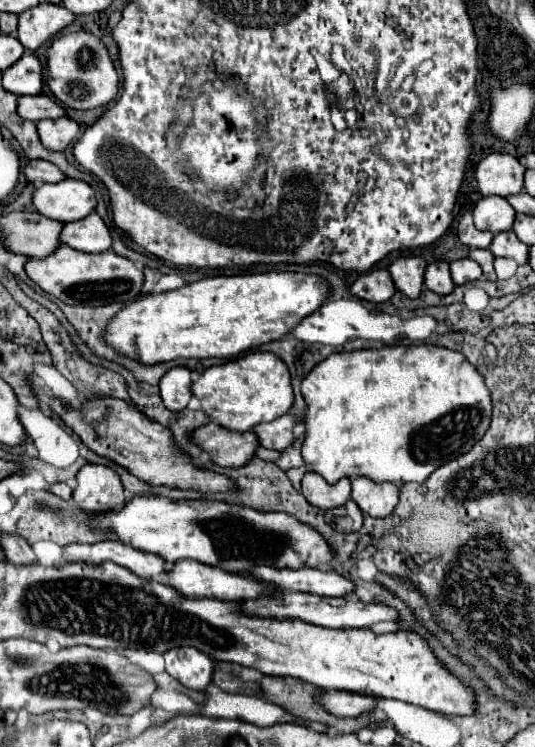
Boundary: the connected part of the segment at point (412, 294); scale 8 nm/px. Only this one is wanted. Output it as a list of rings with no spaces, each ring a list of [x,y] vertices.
[[[398,257],[388,267],[396,289],[410,299],[416,299],[422,291],[424,269],[426,269],[426,261],[422,257]]]

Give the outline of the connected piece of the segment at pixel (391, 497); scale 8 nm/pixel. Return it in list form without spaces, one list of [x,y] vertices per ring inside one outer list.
[[[352,479],[352,497],[358,507],[370,517],[388,517],[400,499],[400,489],[394,483],[374,483],[372,479]]]

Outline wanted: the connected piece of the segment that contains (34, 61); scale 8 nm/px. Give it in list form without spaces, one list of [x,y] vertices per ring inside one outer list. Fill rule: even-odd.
[[[32,51],[24,55],[4,71],[4,89],[16,95],[38,95],[44,85],[44,65]]]

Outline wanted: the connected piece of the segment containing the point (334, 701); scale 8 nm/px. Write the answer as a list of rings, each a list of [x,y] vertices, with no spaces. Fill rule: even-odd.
[[[328,691],[322,697],[322,705],[340,717],[356,717],[374,707],[374,699],[360,695],[360,693],[346,693],[346,691]]]

